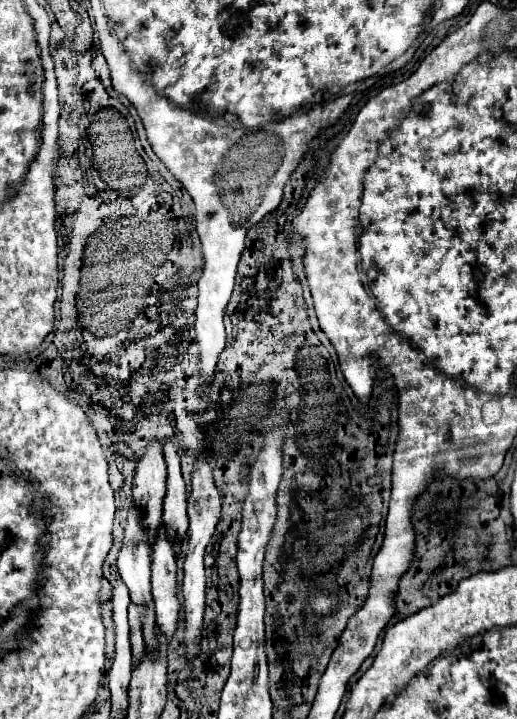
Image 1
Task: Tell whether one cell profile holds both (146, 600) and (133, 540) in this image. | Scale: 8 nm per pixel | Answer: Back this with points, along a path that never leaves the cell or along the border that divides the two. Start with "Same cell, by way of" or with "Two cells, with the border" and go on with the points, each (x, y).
Same cell, by way of (146, 598), (128, 561)

